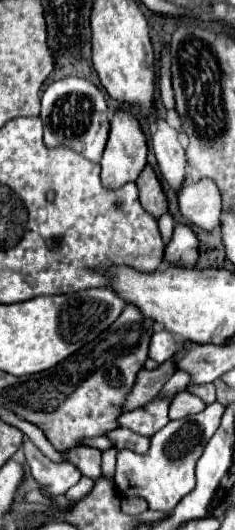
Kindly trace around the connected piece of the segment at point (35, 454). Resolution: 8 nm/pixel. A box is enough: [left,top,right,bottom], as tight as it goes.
[22,438,83,495]

